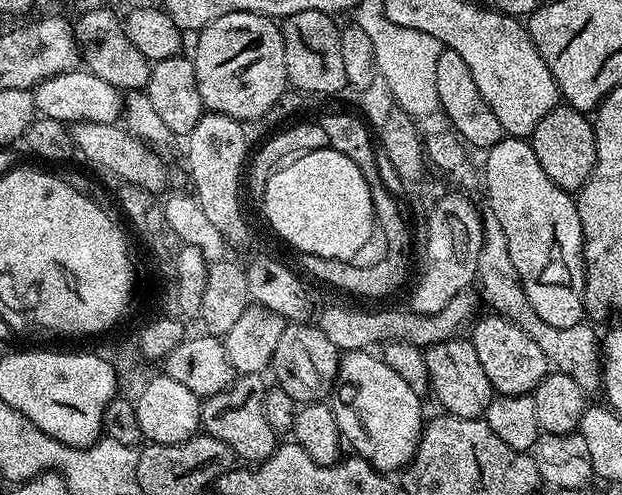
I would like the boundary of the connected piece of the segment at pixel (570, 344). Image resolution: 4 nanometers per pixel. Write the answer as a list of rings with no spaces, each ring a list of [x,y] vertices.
[[[490,210],[482,213],[483,241],[481,254],[477,258],[477,284],[483,287],[483,296],[491,303],[490,311],[507,320],[514,320],[541,346],[545,353],[548,365],[554,366],[558,371],[569,374],[577,386],[583,388],[584,393],[598,389],[601,384],[601,340],[590,328],[587,322],[577,326],[549,326],[542,318],[537,318],[525,290],[521,287],[521,278],[517,274],[517,266],[513,266],[513,258],[509,258],[509,242],[505,239],[505,230],[501,230],[501,222]]]

